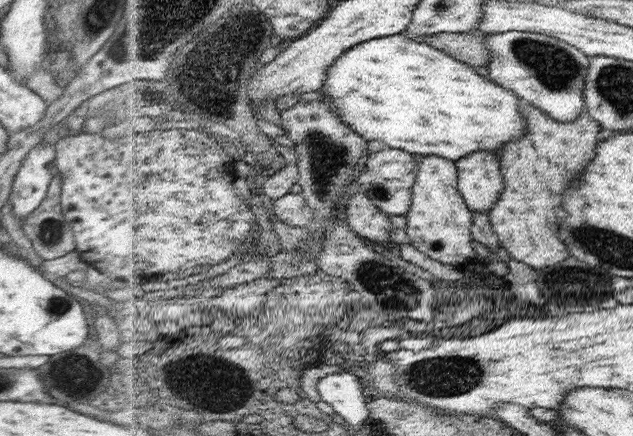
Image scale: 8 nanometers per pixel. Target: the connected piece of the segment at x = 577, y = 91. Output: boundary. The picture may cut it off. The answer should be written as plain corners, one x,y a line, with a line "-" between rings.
517,30
488,33
485,45
490,47
493,58
487,71
499,85
514,91
527,99
527,103
559,121
575,121
582,115
586,105
586,75
590,67
590,58
582,50
558,37

